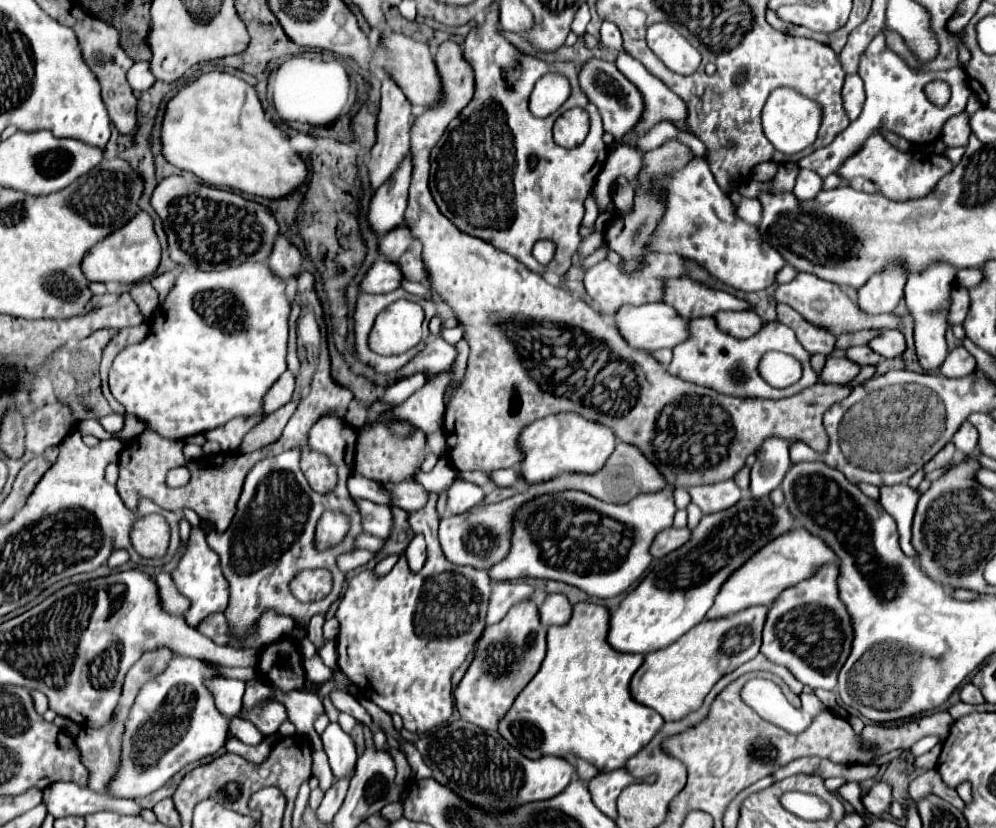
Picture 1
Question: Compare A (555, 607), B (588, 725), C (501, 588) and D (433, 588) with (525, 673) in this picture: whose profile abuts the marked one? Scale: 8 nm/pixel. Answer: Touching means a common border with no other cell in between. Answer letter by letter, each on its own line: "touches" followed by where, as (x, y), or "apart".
A: touches (539, 617)
B: touches (529, 682)
C: touches (510, 608)
D: touches (478, 640)

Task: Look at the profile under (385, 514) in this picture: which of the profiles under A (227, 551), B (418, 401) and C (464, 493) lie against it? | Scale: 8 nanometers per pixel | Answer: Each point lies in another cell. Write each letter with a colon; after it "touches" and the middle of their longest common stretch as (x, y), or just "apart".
A: touches (359, 513)
B: apart
C: apart

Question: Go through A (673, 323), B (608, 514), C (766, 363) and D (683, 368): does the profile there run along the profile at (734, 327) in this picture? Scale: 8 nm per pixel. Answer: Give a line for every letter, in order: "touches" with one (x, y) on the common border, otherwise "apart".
A: apart
B: apart
C: apart
D: touches (735, 336)

